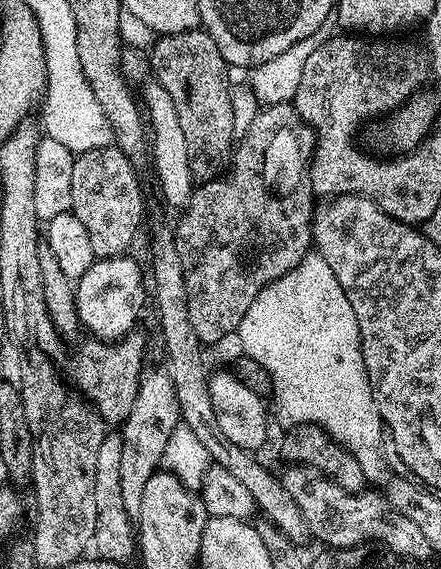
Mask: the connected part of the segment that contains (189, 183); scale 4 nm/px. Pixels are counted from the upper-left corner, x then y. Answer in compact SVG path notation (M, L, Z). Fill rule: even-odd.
M124 48L121 53L121 64L123 66L123 76L128 82L143 81L147 77L147 82L143 85L143 97L141 93L141 105L145 110L145 121L149 126L149 157L155 160L155 177L159 180L159 193L163 196L163 201L167 205L172 205L175 211L182 210L191 198L191 191L197 184L197 178L191 171L191 156L189 155L189 143L185 143L185 134L181 132L181 122L177 120L177 107L173 107L173 99L169 99L169 91L161 87L149 77L149 61L135 49Z

